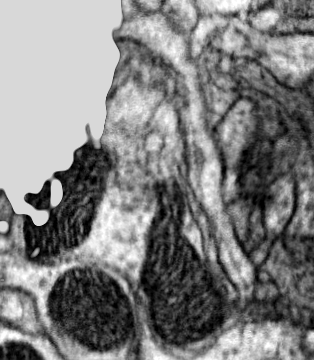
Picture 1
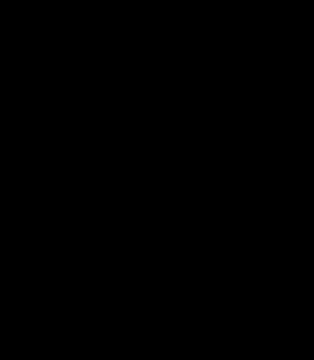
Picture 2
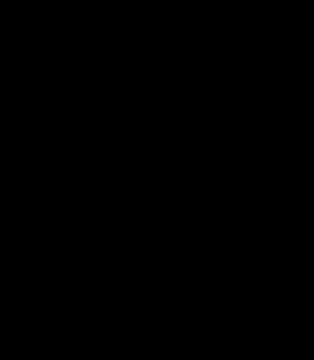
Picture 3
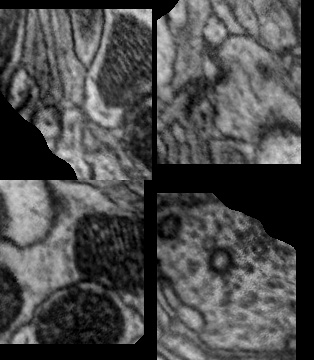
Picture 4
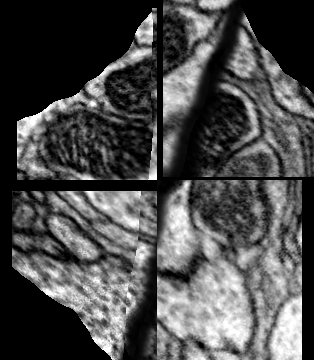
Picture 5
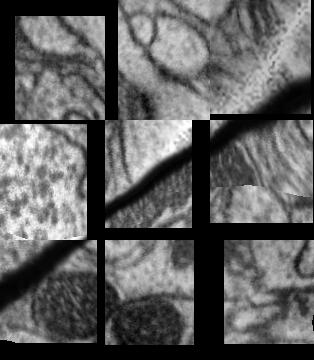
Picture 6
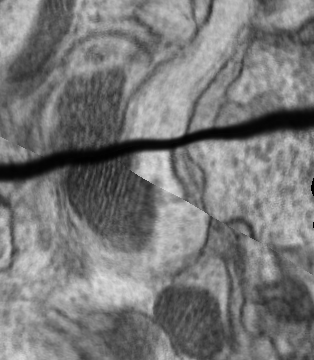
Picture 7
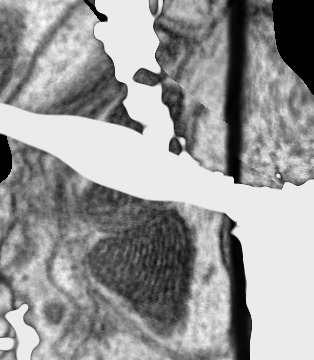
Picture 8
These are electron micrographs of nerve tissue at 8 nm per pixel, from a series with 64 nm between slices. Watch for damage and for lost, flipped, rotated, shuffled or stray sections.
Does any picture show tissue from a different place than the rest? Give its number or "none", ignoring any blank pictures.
none

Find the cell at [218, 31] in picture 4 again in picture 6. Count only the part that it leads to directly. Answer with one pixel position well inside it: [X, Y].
[142, 28]

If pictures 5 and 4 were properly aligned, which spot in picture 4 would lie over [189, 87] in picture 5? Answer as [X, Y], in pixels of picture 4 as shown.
[40, 279]

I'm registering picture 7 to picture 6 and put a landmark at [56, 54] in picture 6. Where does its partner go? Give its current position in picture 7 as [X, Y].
[278, 33]

